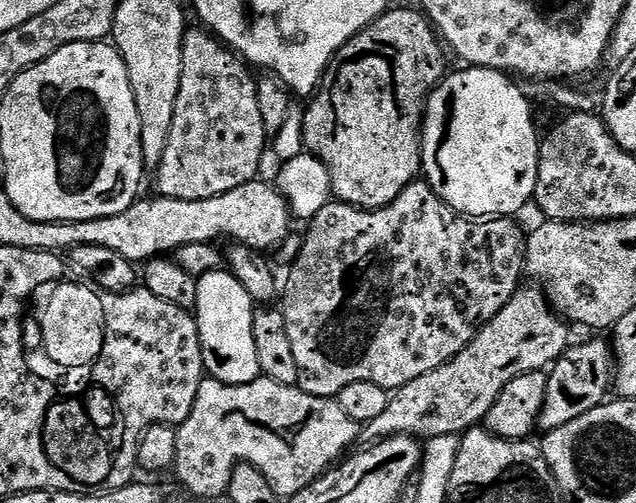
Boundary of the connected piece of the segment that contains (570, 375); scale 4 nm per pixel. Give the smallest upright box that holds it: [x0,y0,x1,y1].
[537,340,615,433]

